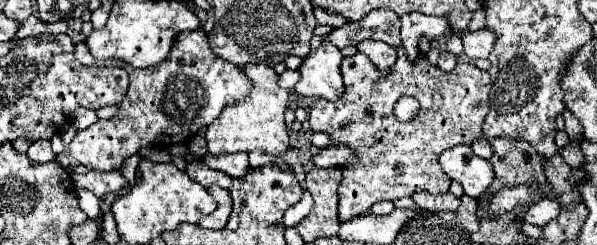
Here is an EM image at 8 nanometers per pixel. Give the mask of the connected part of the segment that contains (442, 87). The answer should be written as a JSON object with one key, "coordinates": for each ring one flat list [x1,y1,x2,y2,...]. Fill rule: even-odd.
{"coordinates":[[398,46,396,50,398,50,398,62,386,78,382,78,380,72,370,64,370,60,360,52,350,58,344,58,340,64,342,78,344,78,342,100,330,102,330,100,318,98,308,110,308,124,314,132,328,134,330,146,346,146,346,142,348,142,350,148,354,150,354,154,360,158,354,164,342,166,342,182,338,186,338,198,340,198,338,220,340,222,370,214,372,204,376,204,380,200,396,200,402,196,412,196,418,190,428,190,432,194,448,192,452,180,438,166,438,154,442,154,442,150,454,148,458,144,472,146,474,140,484,136,482,122,490,110,490,104,488,104,490,76,488,76,488,72,476,68,470,60,460,60,452,72,444,72,438,66,432,66,428,62,428,58,422,54,418,54,416,60,408,60,404,46],[400,94,412,94,412,98,416,98,420,102,420,110,412,122,400,122,394,116,394,104,398,102]]}

